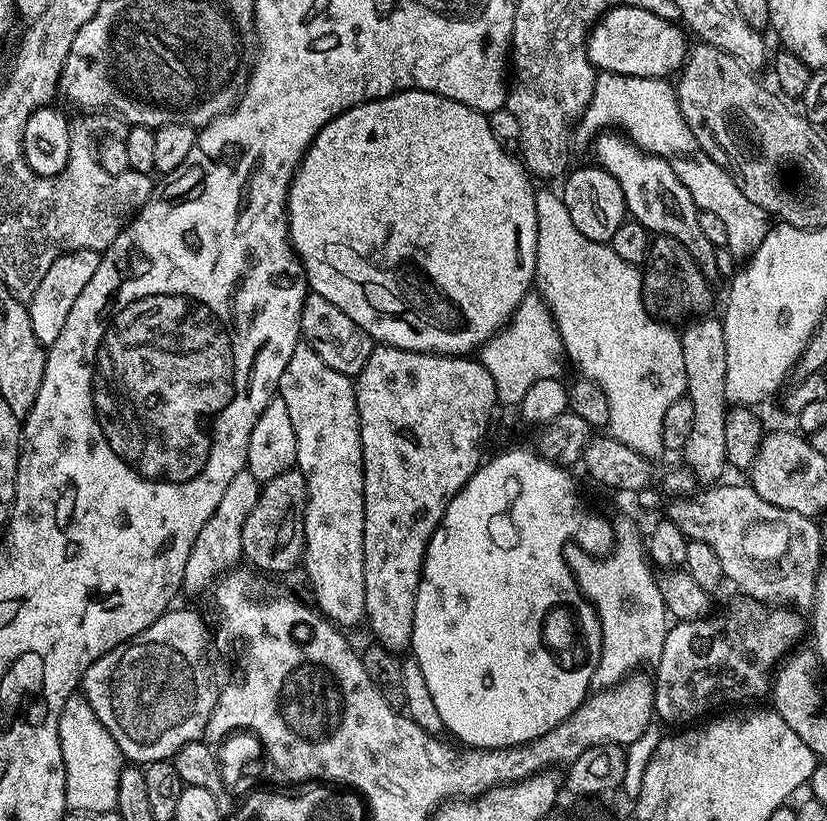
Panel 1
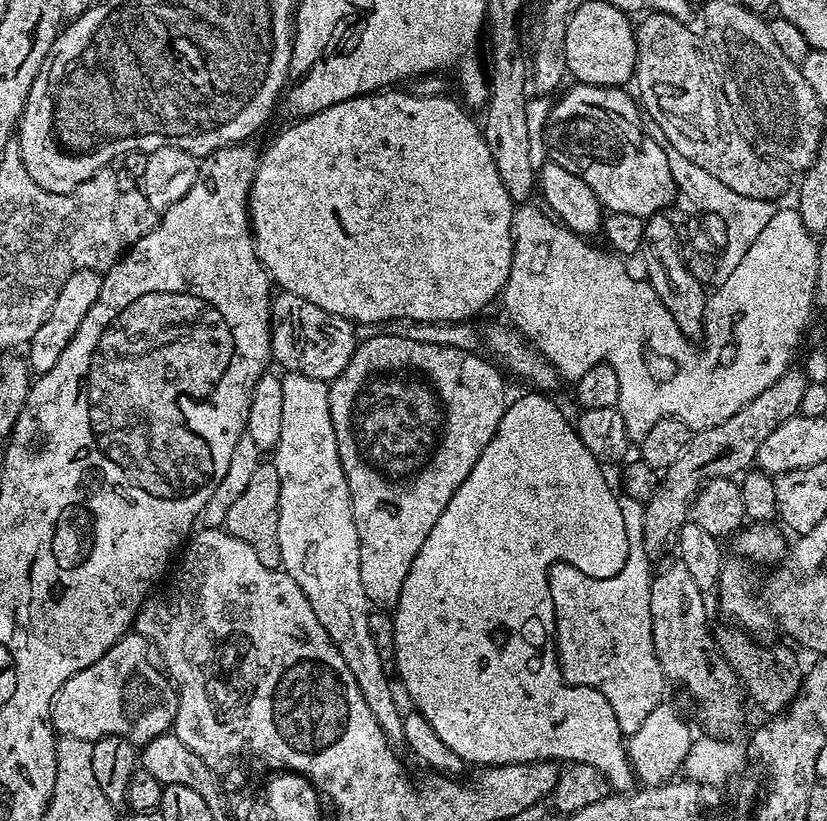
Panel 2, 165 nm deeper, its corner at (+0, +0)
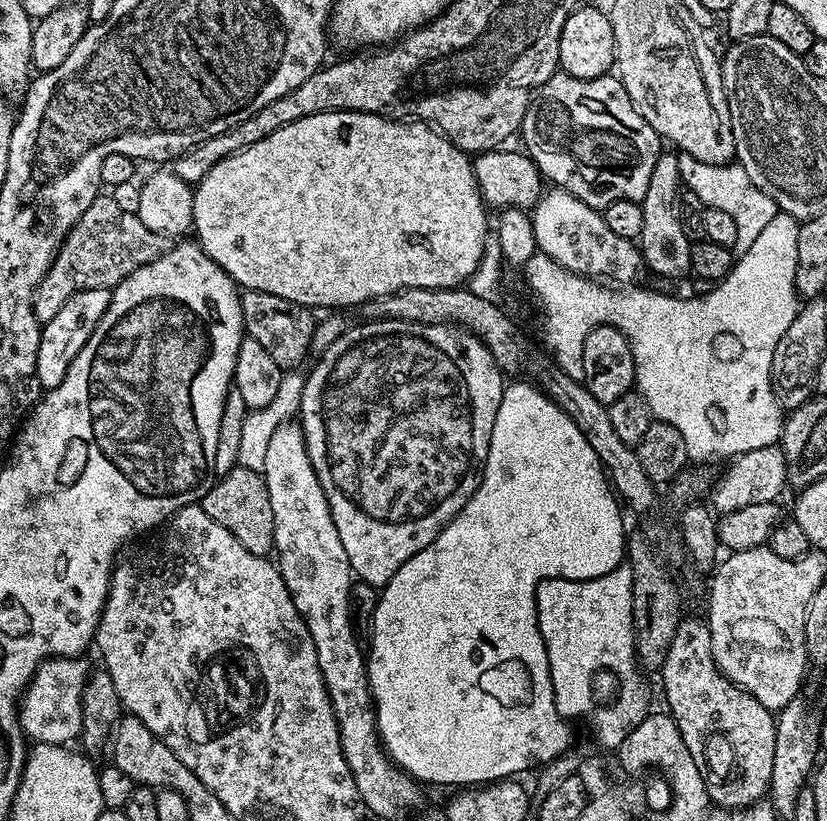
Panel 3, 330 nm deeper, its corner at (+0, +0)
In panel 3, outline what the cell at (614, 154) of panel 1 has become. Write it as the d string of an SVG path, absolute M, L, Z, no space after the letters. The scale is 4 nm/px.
M556 71L535 90L528 103L522 125L523 136L523 147L536 163L543 179L548 182L553 180L551 183L555 187L564 188L586 202L586 206L597 210L603 210L619 200L643 200L650 174L654 174L654 162L658 162L662 151L662 137L630 102L626 86L622 86L620 77L615 74L583 80L574 78L569 72Z

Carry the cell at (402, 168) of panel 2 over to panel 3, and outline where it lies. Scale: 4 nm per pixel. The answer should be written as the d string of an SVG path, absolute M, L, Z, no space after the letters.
M319 112L298 122L290 122L290 126L274 130L270 138L262 138L262 142L254 142L254 146L246 150L222 158L222 162L218 162L218 166L214 166L214 170L195 185L192 228L200 249L222 266L241 289L265 291L309 310L348 310L346 308L355 309L368 300L377 300L403 288L459 289L467 285L478 270L490 238L487 211L480 187L476 185L476 169L469 153L462 151L433 125L390 120L386 116L365 112Z

